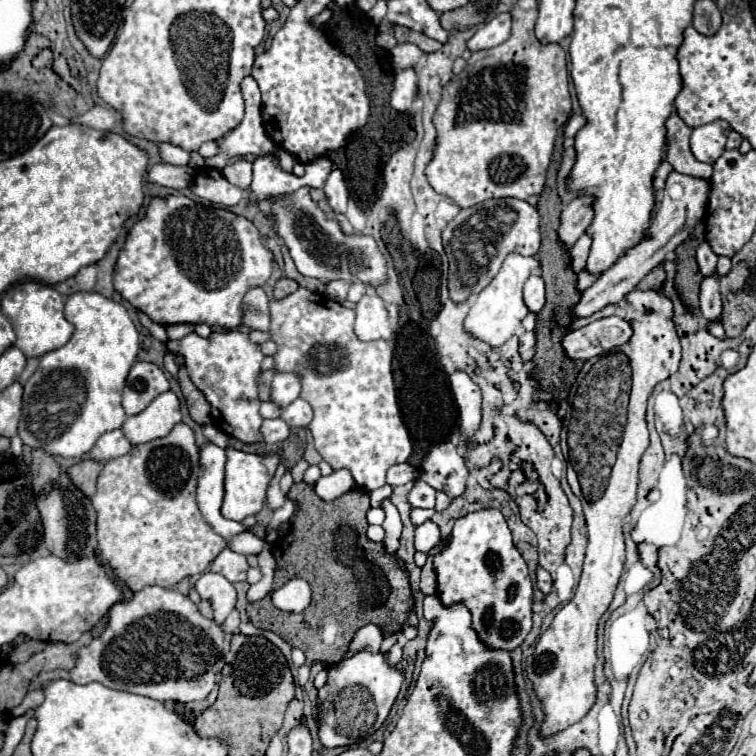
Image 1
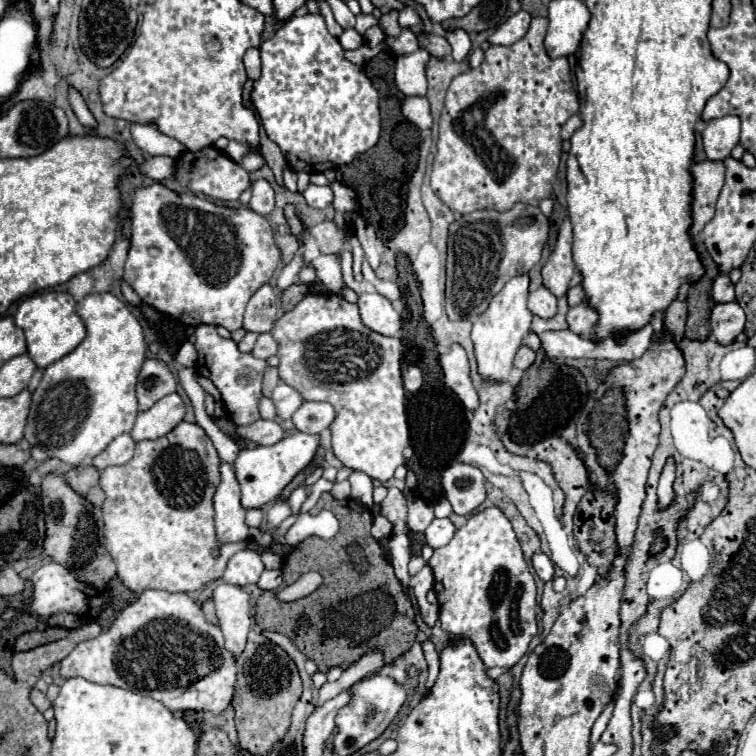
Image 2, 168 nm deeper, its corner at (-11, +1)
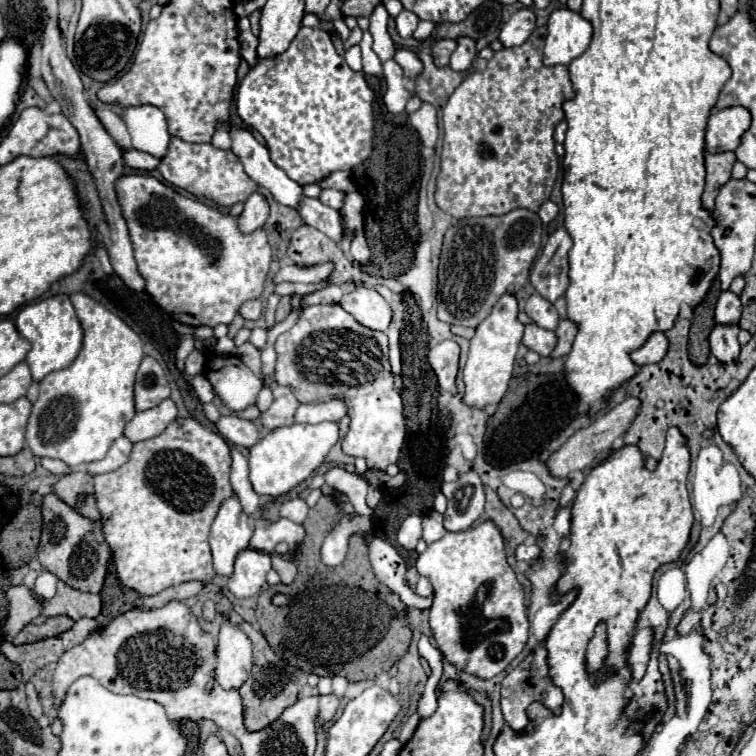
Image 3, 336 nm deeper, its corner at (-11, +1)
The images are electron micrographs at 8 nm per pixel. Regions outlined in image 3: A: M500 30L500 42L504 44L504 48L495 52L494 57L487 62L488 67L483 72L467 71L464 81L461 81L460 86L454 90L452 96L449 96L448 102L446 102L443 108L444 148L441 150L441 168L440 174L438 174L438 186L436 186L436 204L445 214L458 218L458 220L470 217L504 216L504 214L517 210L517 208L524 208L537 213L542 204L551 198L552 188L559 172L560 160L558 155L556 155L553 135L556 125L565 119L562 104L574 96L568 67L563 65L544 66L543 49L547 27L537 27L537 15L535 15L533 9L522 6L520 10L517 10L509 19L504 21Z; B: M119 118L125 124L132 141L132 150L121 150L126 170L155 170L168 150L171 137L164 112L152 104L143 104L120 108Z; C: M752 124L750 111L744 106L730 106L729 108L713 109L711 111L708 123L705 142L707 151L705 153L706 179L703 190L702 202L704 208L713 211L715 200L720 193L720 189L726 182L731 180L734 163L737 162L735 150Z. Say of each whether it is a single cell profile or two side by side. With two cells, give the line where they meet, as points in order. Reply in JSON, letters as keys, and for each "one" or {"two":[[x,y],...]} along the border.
{"A":{"two":[[537,27],[519,45],[504,47]]},"B":{"two":[[132,149],[145,151],[159,159]]},"C":{"two":[[734,151],[720,152],[706,152]]}}

